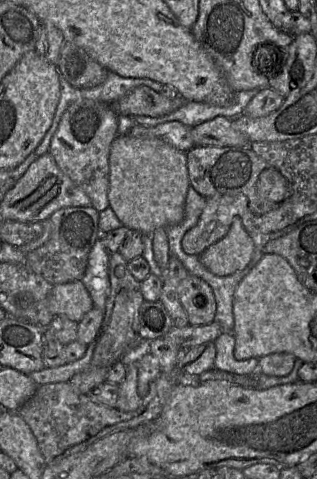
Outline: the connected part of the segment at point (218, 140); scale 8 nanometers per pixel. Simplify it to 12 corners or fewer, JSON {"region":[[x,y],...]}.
{"region":[[217,116],[191,128],[195,146],[249,147],[232,120]]}

